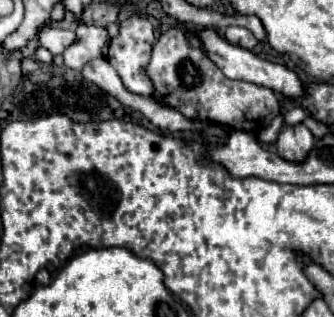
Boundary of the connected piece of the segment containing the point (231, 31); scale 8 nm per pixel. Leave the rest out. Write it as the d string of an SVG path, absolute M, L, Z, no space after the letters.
M226 26L224 28L224 38L232 44L238 44L238 46L246 48L246 50L252 50L258 44L254 34L250 30L242 28L242 26Z

